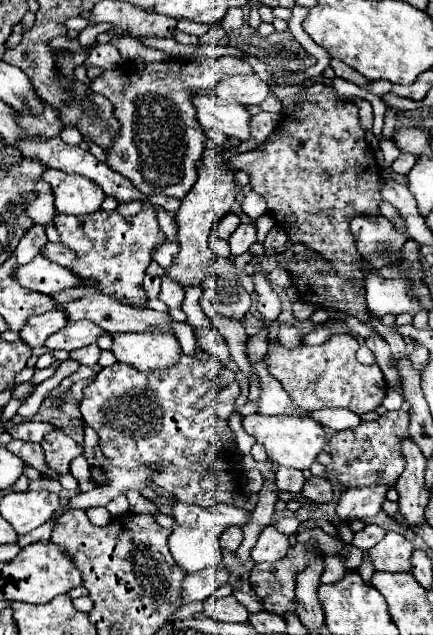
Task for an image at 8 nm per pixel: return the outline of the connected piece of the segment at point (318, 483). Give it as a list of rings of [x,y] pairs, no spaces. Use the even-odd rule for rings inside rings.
[[[308,478],[304,488],[302,488],[302,494],[304,498],[312,500],[312,502],[320,502],[320,504],[326,504],[326,502],[332,502],[334,498],[334,492],[332,492],[332,484],[324,478]]]

